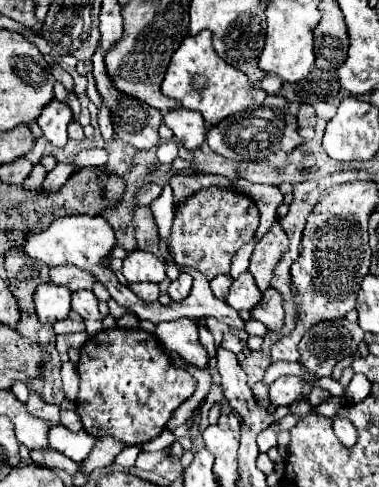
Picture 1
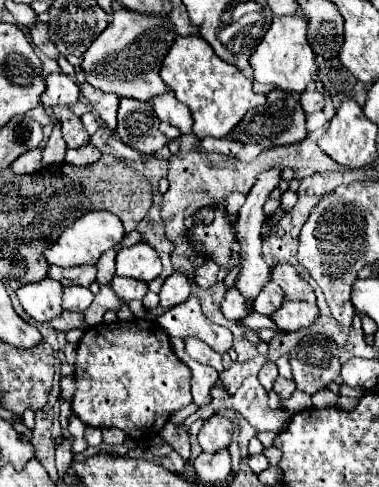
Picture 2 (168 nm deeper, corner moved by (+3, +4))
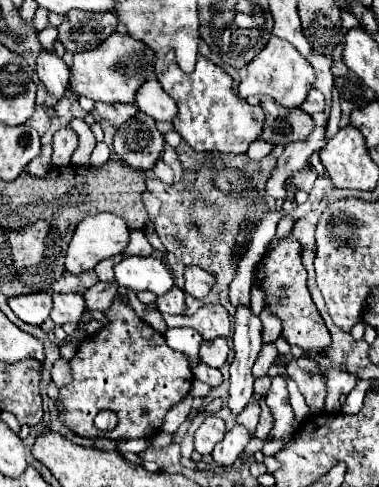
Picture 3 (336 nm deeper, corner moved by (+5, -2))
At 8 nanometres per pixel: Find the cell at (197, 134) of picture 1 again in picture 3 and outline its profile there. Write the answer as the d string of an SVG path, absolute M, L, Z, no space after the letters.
M150 76L150 80L142 84L142 90L138 90L136 106L148 116L152 116L156 122L172 122L178 114L174 98L162 90L154 76Z

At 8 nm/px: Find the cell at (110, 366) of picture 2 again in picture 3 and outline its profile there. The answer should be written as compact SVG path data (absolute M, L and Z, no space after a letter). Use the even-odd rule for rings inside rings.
M116 300L114 306L106 312L110 324L106 324L100 332L88 336L80 342L74 358L70 360L72 366L72 384L60 390L60 402L56 408L60 412L60 422L68 426L74 434L84 438L110 438L110 440L132 440L132 438L152 438L160 432L166 414L174 404L188 396L192 386L192 370L182 352L174 352L166 346L164 336L140 320L130 304ZM100 410L114 410L118 414L118 424L114 430L98 430L94 426L94 416Z

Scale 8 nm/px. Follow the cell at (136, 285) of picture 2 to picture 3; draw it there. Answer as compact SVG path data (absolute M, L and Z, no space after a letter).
M96 282L90 290L84 294L84 302L92 310L108 310L112 302L118 296L118 282Z

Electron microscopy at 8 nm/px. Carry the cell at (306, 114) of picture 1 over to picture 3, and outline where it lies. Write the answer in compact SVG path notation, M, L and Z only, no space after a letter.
M310 90L308 92L308 98L302 102L302 106L300 106L304 112L308 112L308 114L316 114L316 112L322 112L324 110L324 96L322 96L322 92L320 90Z

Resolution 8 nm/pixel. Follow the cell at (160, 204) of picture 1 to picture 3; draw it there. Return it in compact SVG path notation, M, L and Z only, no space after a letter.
M216 338L216 340L206 340L200 346L200 358L202 362L206 362L208 366L220 368L226 362L230 348L228 348L228 340L226 338Z

